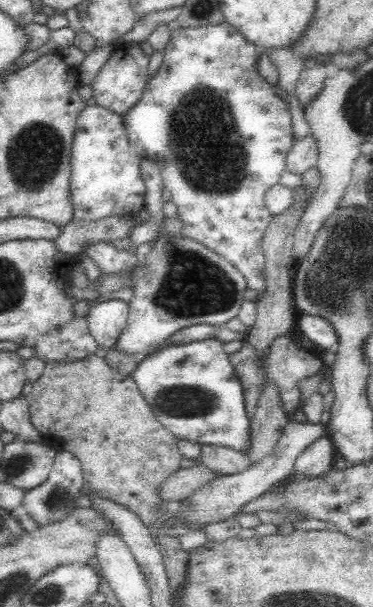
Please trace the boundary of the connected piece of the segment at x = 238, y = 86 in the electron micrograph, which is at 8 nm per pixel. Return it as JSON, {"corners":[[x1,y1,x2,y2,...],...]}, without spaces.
{"corners":[[227,22,218,23,218,25,206,25,206,27,182,28,172,31,172,39,164,49,165,59,160,69,156,71,156,75,150,75,144,84,141,98,132,107,129,107,122,114,122,125,129,143,138,157,147,159,155,163,160,170,163,184,166,190,171,193,171,202,178,208,177,217,183,223,181,236,192,239,209,247,216,253,224,256,230,263,233,263,238,271,245,277,246,283,252,289,261,293,265,286,265,255,263,252,262,240,266,228,269,226,273,215,266,210,264,204,264,196,266,191,278,184,280,177,285,171,286,156,292,147,296,137,292,129,292,116,290,108,279,97,272,85,262,80,256,69,256,63,259,53,262,51,260,47,250,43,238,33,235,27]]}

